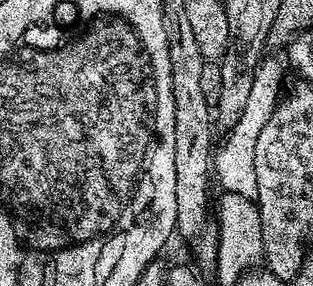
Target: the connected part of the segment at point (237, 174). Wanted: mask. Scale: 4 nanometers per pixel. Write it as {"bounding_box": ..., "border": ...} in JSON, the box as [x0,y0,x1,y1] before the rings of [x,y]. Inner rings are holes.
{"bounding_box":[213,59,283,200],"border":[[[275,59],[258,60],[257,66],[251,71],[251,88],[249,101],[245,101],[245,109],[239,114],[239,120],[226,132],[227,140],[218,144],[213,155],[213,175],[218,186],[224,192],[232,191],[243,197],[254,200],[257,196],[257,173],[255,172],[255,146],[261,129],[267,123],[268,115],[275,111],[275,105],[281,98],[279,86],[283,83],[283,67]]]}

